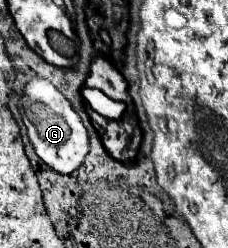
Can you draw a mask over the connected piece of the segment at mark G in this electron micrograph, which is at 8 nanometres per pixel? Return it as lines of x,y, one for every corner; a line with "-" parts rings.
33,78
27,86
25,86
25,96
21,98
19,110
23,116
23,124
27,126
27,134
29,140
35,148
35,154
55,172
59,174
71,174
75,172
87,152
89,152
89,136
87,130
79,118
79,114
73,110
73,106
69,104
69,100
47,80
43,78

